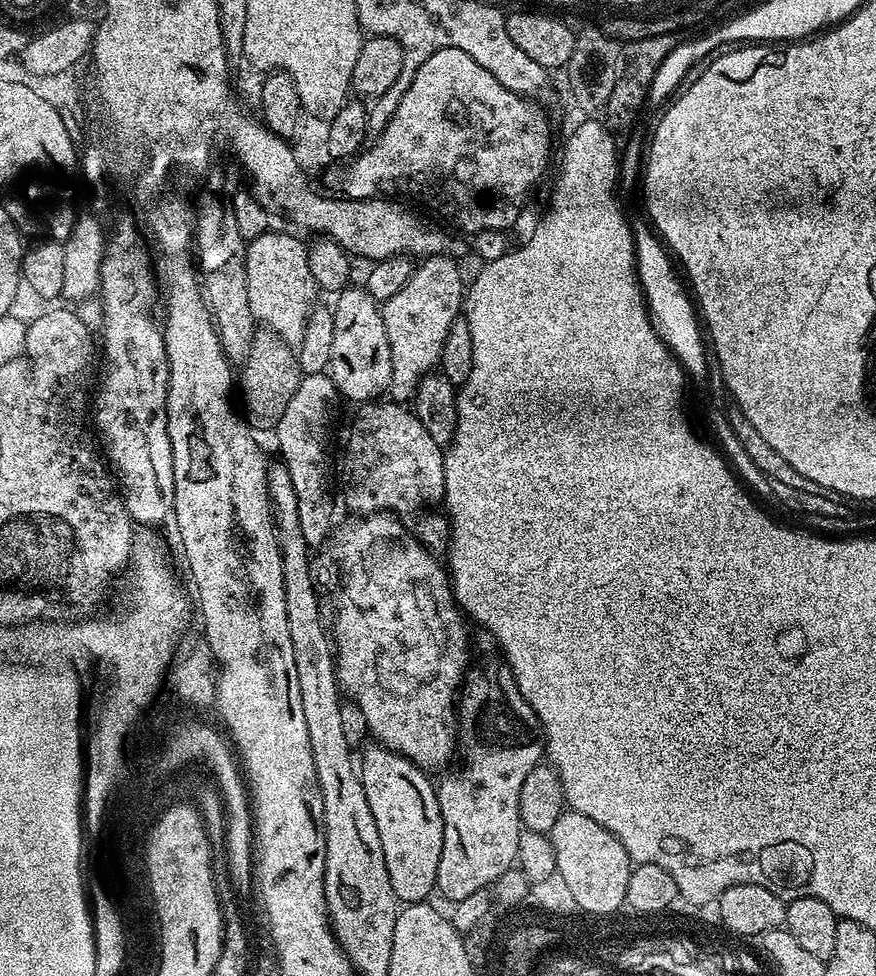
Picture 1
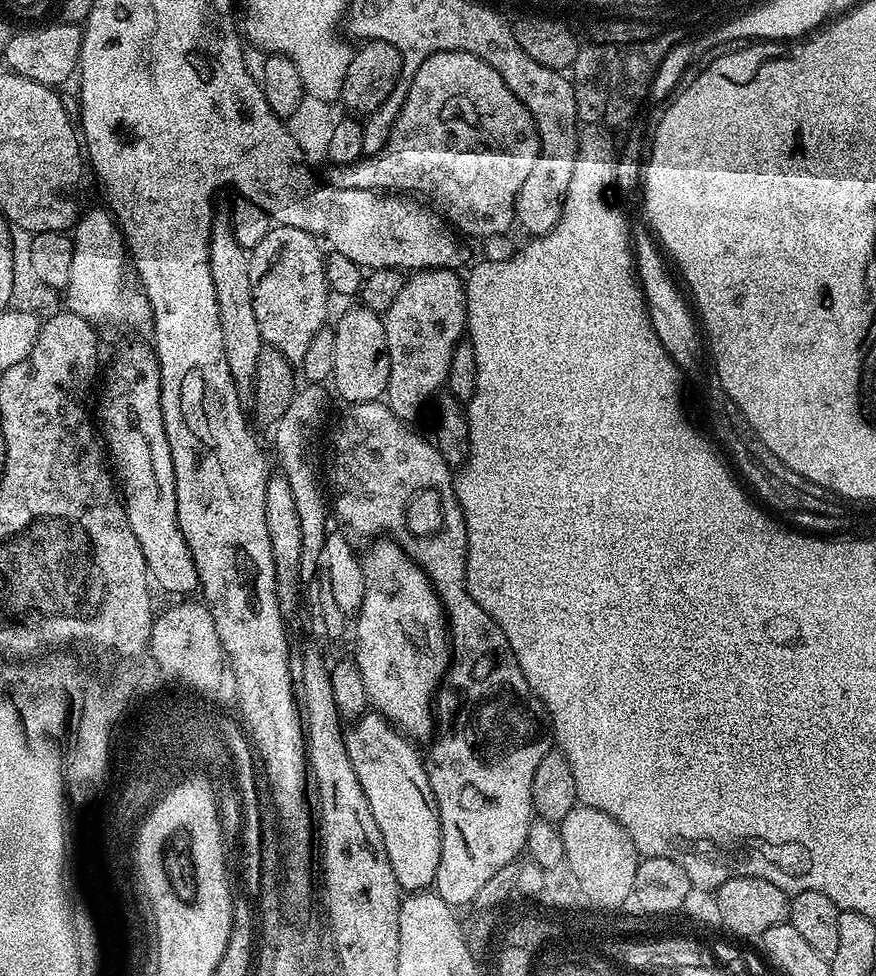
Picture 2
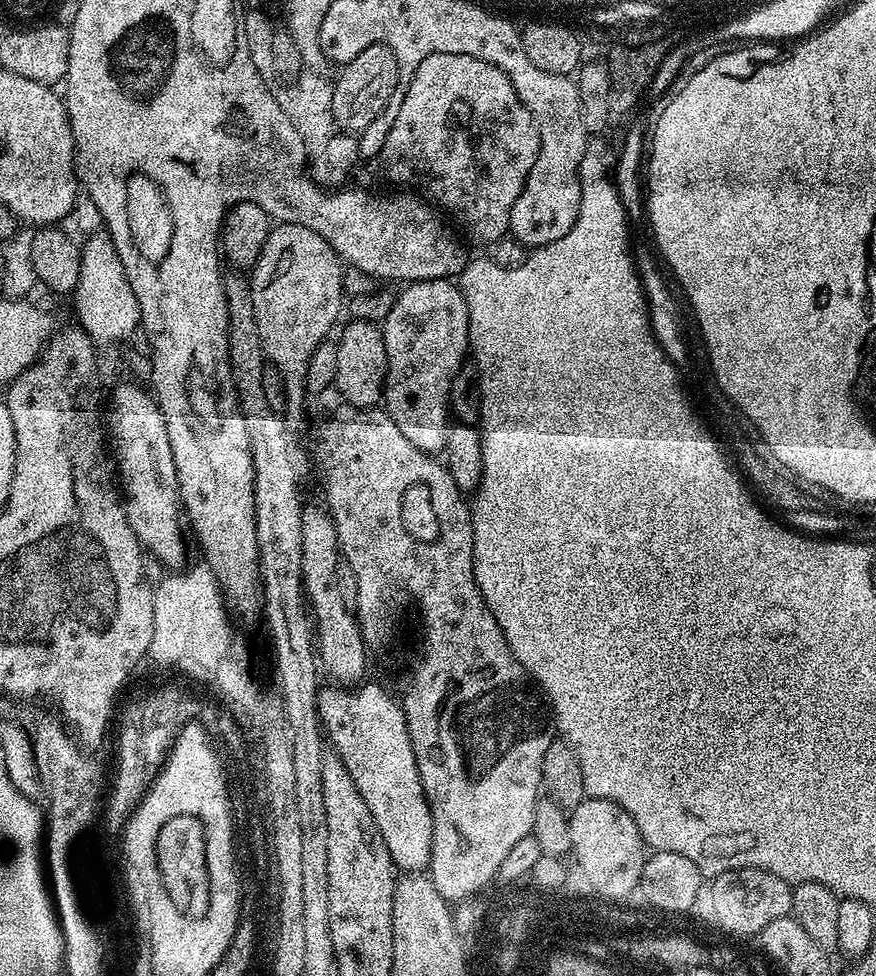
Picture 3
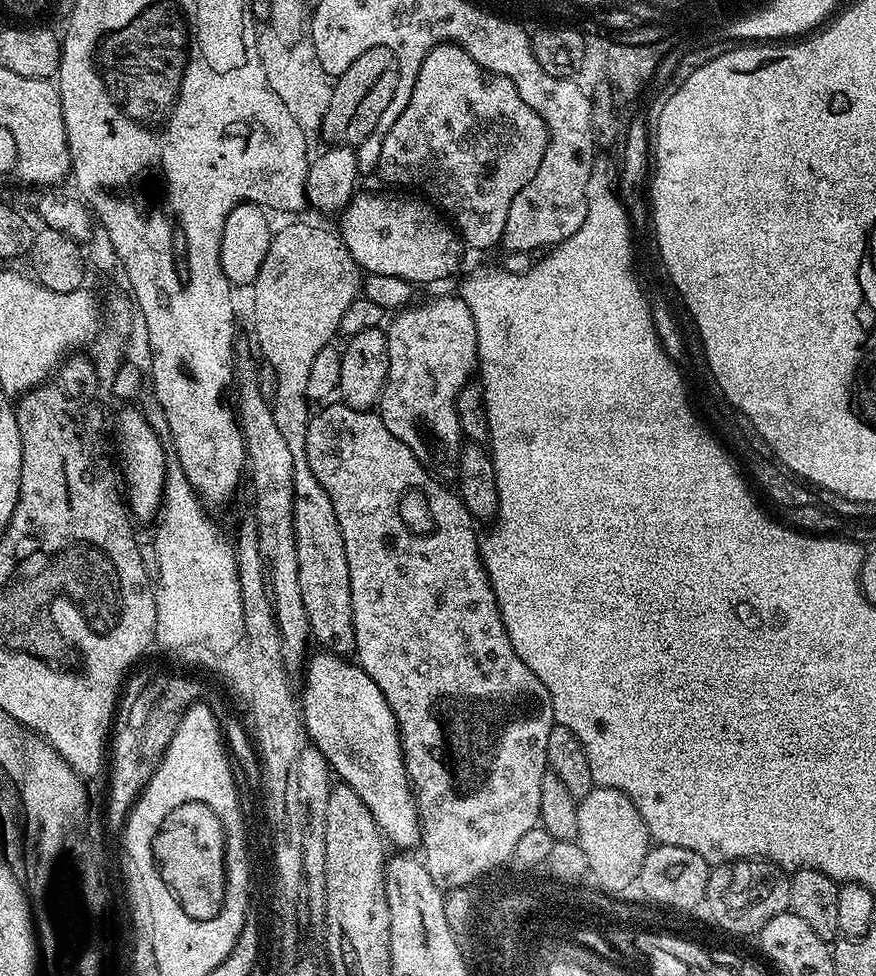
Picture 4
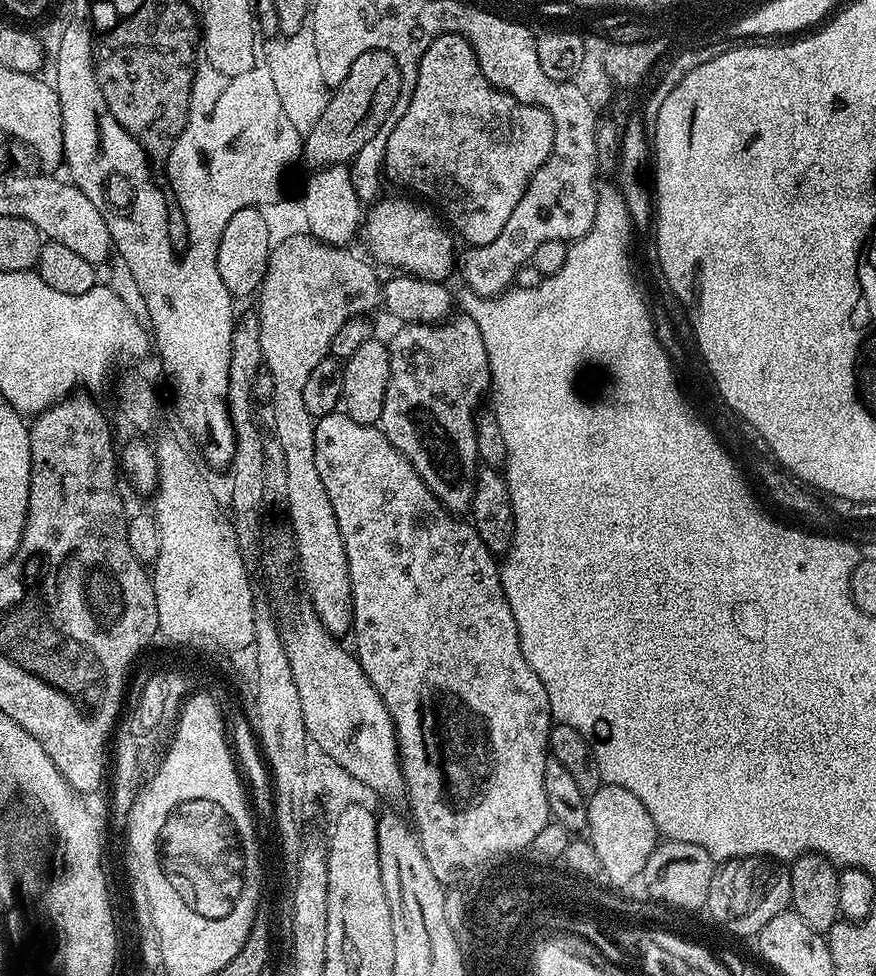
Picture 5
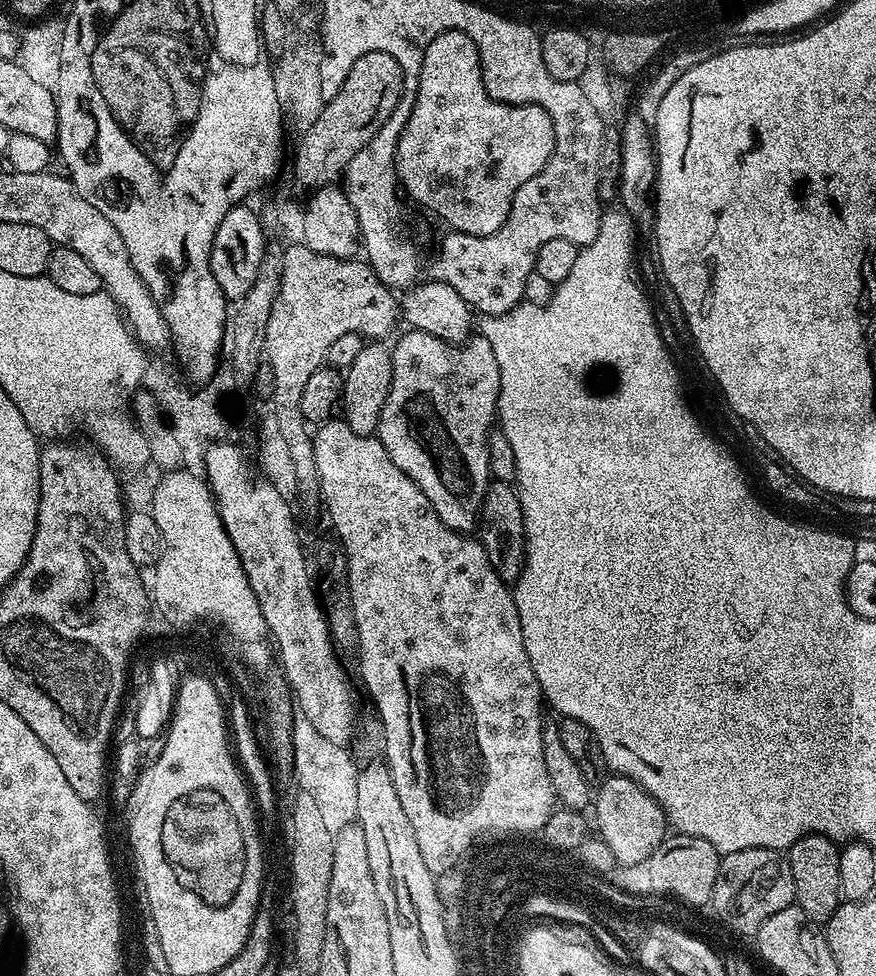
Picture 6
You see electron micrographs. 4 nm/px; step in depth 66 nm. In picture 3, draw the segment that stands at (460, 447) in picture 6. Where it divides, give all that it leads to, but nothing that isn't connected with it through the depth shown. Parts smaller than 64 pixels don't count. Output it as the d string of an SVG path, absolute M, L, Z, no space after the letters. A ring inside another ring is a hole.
M417 280L409 283L398 292L390 314L382 322L386 358L390 371L384 376L382 408L388 413L394 426L402 430L402 438L414 442L418 450L429 454L443 453L448 425L450 423L450 405L448 395L450 386L458 370L469 359L468 311L466 298L460 292L459 283L447 280Z

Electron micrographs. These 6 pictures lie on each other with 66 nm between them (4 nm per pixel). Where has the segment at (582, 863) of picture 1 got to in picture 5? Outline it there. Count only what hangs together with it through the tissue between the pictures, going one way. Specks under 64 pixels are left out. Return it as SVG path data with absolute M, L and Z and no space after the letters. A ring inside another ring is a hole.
M601 783L598 791L593 794L596 800L592 800L592 840L596 840L596 852L600 855L600 860L604 860L604 869L612 872L612 877L617 881L627 881L632 877L632 872L640 868L640 864L646 864L644 856L650 858L651 851L658 843L658 833L654 818L642 806L642 802L630 790L626 790L617 784Z

